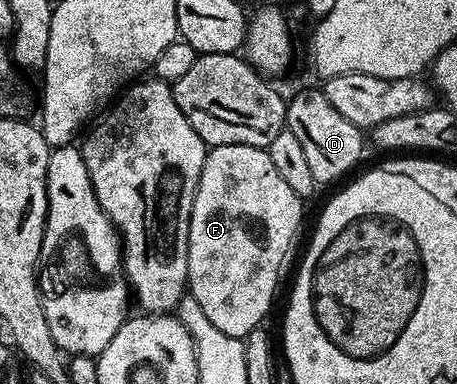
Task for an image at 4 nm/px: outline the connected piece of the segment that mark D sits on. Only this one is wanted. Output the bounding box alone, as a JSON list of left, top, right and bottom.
[286,89,363,182]

